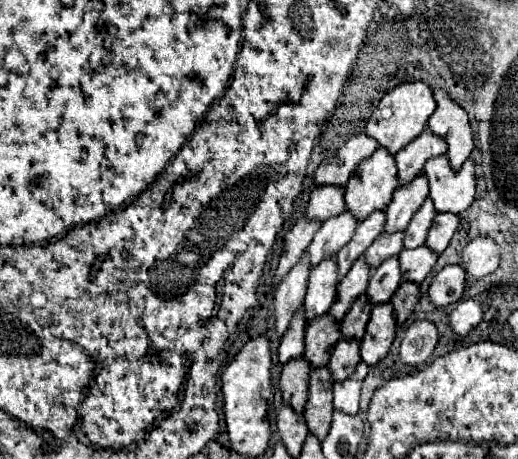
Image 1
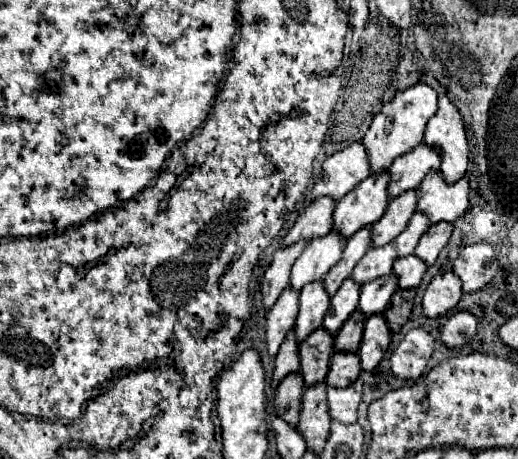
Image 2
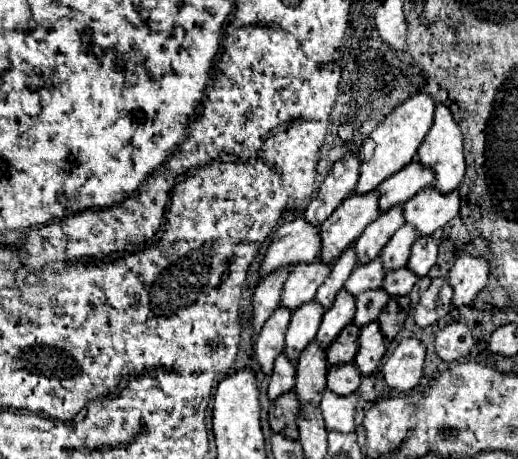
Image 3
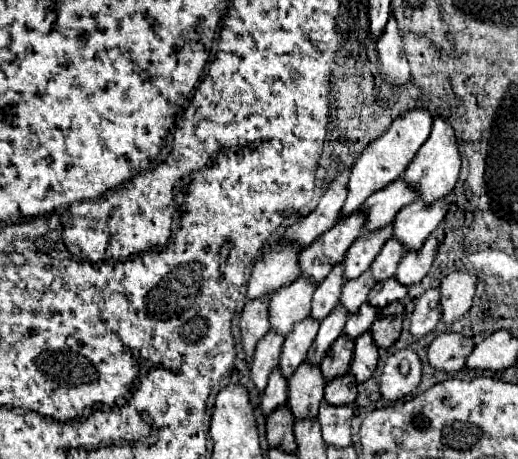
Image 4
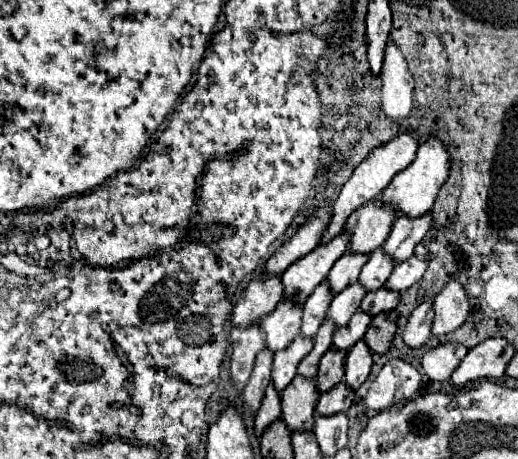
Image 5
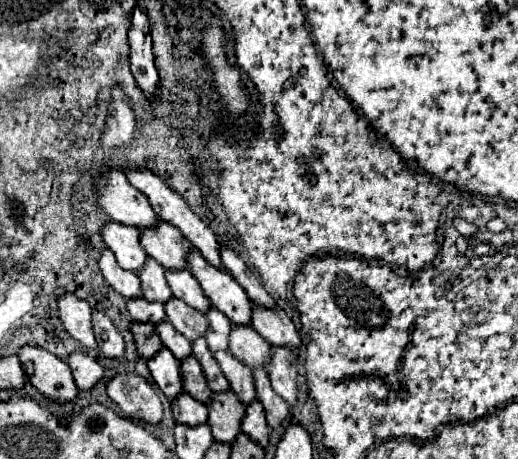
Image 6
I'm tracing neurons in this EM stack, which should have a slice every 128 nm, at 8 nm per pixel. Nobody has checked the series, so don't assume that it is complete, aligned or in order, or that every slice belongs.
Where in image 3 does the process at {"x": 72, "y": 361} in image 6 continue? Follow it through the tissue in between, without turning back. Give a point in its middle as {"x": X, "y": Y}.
{"x": 454, "y": 342}

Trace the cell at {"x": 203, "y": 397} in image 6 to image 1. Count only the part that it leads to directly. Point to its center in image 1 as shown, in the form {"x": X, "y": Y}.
{"x": 353, "y": 327}

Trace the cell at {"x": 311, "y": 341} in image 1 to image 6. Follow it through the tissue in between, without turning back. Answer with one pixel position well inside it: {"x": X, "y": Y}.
{"x": 225, "y": 414}

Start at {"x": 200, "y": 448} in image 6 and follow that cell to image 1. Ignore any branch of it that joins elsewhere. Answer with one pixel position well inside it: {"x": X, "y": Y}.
{"x": 347, "y": 395}

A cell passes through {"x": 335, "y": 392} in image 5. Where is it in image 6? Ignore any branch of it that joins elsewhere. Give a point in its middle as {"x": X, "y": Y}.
{"x": 186, "y": 411}

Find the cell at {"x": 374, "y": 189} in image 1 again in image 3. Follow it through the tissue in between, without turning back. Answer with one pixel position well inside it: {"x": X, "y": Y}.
{"x": 338, "y": 233}

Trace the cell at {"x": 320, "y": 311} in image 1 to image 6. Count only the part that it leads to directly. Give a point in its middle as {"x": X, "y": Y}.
{"x": 241, "y": 382}

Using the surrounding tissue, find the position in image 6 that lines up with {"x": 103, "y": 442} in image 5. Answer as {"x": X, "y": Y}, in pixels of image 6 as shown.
{"x": 414, "y": 442}

